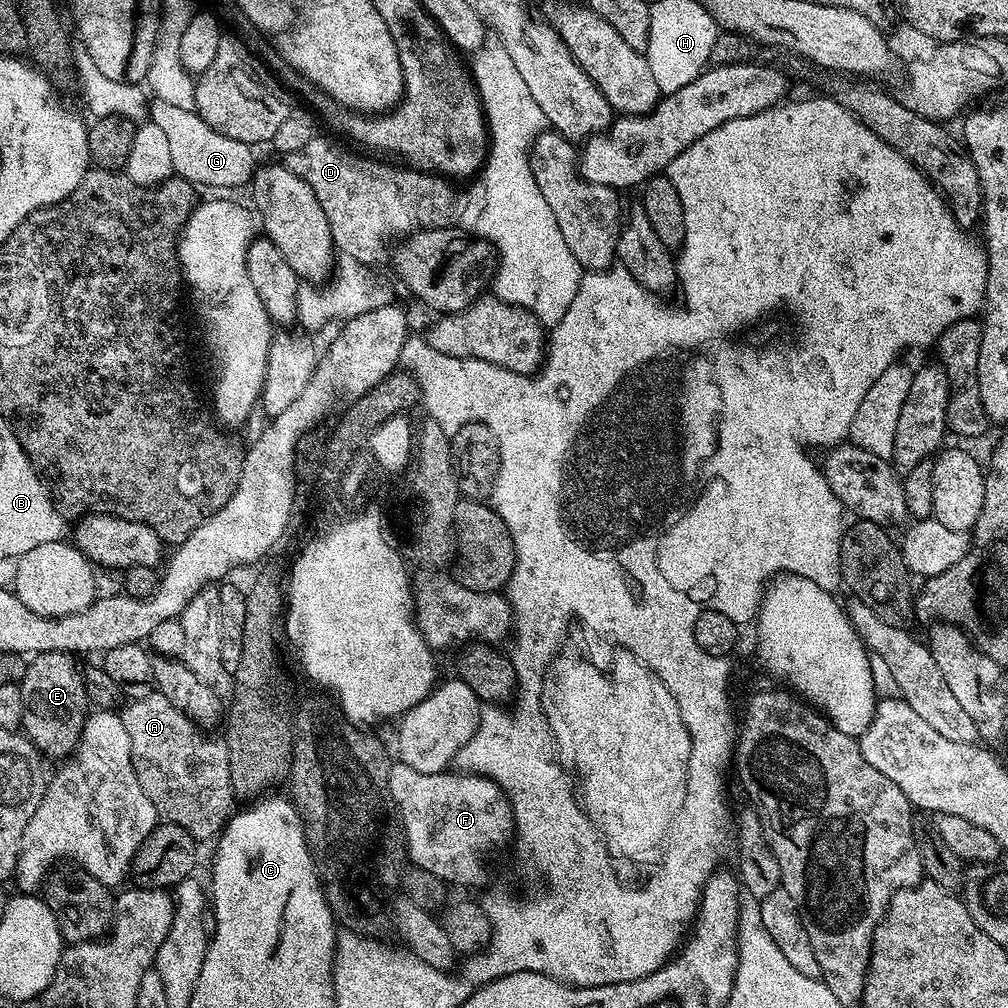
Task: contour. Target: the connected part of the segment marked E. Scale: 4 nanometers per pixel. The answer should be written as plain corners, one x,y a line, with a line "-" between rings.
38,652
28,660
26,674
19,682
20,697
22,698
22,718
20,728
23,735
31,740
41,757
48,756
56,762
71,756
76,744
80,741
80,731
86,722
90,711
88,695
84,689
84,677
81,665
76,665
77,657
67,652

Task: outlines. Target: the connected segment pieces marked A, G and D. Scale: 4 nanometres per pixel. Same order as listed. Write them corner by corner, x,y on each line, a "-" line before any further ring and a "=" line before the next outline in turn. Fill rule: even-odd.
158,690
149,696
125,703
120,712
122,722
126,726
126,734
130,734
130,754
134,762
134,774
138,774
138,786
146,790
146,798
154,802
154,810
161,821
182,826
193,840
203,842
219,837
220,829
228,823
228,817
234,811
234,797
230,782
230,758
228,747
223,739
216,740
199,724
182,714
182,710
174,710
170,702
=
158,99
148,104
147,119
160,127
170,149
170,162
177,177
190,181
201,188
240,188
249,183
254,171
253,145
238,142
238,138
226,138
190,110
182,110
=
318,134
302,150
294,150
283,157
284,167
289,168
322,202
322,210
326,210
326,218
332,223
332,239
337,245
349,244
351,255
362,258
364,263
380,266
390,256
388,240
395,236
407,237
408,212
400,208
400,200
396,200
396,192
392,192
392,180
388,180
388,172
384,168
376,168
376,158
355,156
335,144
335,139
-
364,180
368,180
368,188
372,188
372,200
364,200

